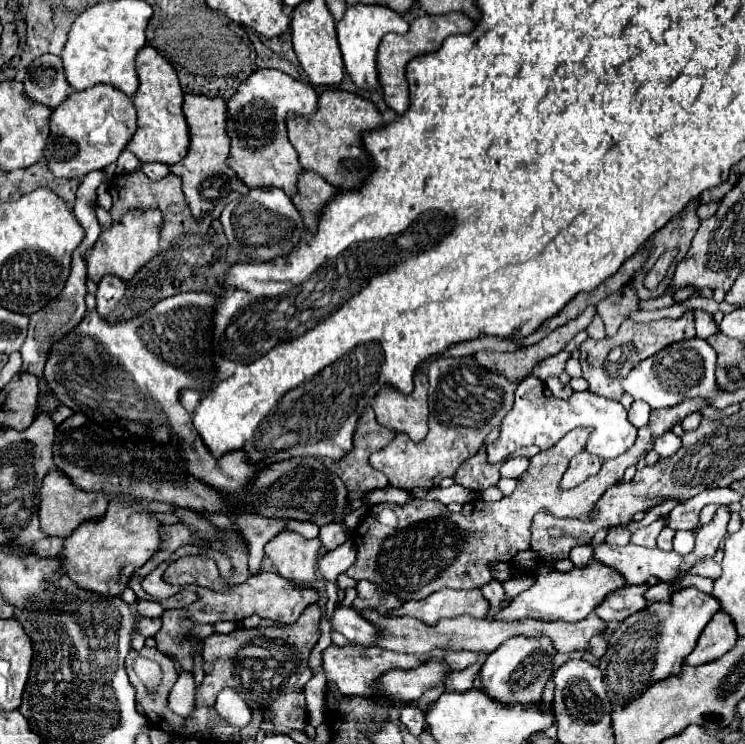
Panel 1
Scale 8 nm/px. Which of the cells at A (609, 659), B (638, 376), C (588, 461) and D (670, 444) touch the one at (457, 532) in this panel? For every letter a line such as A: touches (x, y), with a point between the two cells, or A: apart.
A: apart
B: touches (682, 401)
C: touches (584, 479)
D: touches (659, 436)

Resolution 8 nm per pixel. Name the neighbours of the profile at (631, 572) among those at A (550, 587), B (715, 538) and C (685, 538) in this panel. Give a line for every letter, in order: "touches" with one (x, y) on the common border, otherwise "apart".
A: touches (611, 566)
B: touches (678, 567)
C: touches (677, 553)

